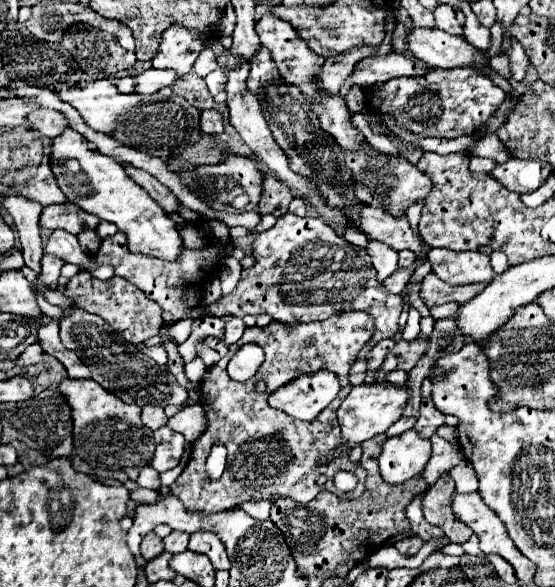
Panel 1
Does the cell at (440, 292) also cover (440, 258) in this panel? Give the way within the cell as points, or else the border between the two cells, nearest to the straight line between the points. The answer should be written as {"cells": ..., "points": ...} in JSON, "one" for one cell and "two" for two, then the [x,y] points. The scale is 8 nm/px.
{"cells":"two","points":[[432,272],[435,273],[435,275],[437,275],[439,279],[442,279],[445,283],[450,283],[451,285],[470,285],[488,283]]}

